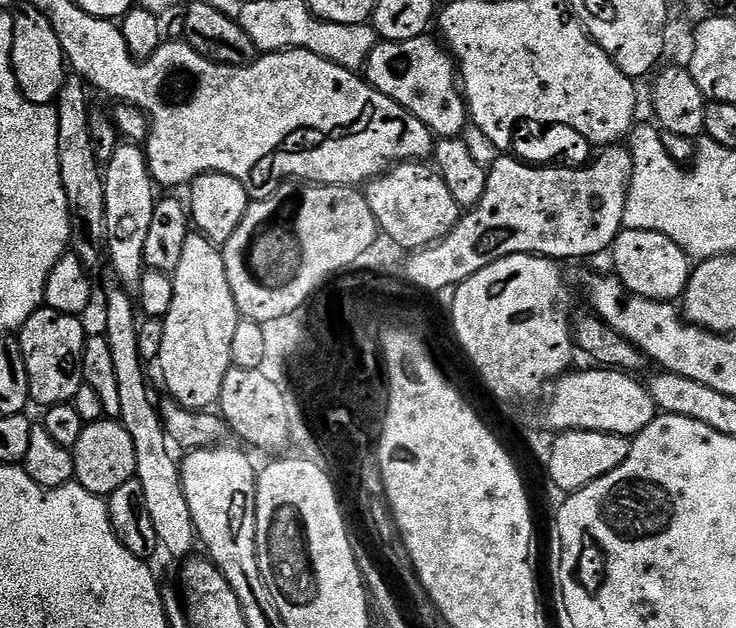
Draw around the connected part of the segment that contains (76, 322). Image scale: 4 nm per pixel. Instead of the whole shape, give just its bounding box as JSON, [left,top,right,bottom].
[18,306,84,406]

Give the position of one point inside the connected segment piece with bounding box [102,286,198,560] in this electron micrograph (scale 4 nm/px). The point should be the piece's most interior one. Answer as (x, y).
(159, 472)

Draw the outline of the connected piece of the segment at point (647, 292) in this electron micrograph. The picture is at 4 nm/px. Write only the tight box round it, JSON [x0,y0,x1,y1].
[610,229,692,303]

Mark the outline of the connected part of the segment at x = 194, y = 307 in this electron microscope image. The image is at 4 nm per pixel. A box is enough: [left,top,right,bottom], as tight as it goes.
[156,232,242,411]

